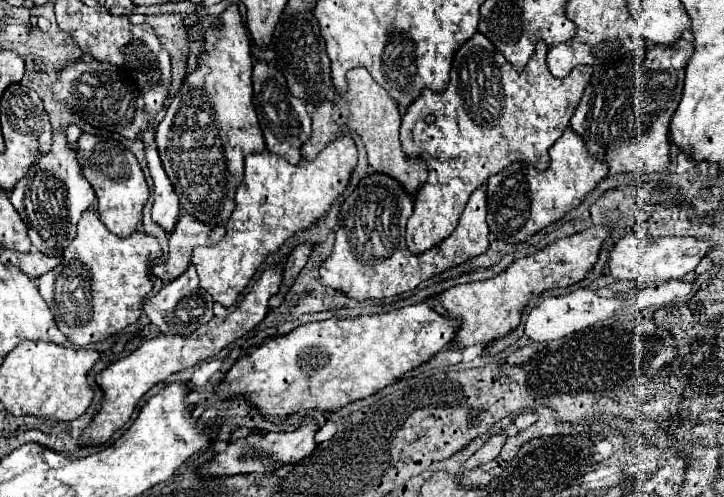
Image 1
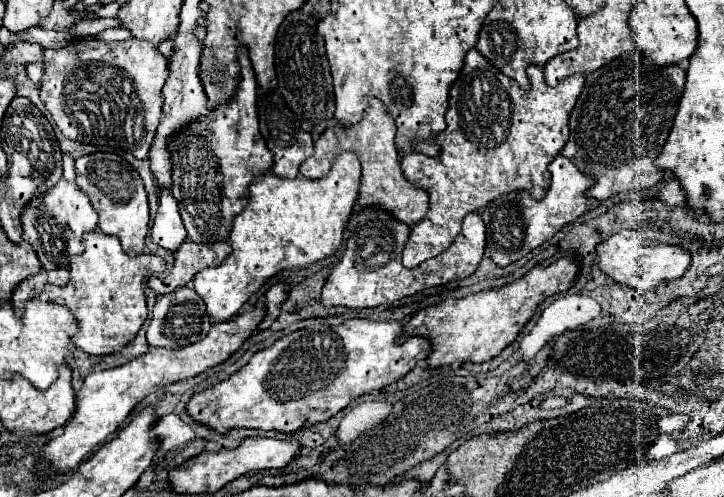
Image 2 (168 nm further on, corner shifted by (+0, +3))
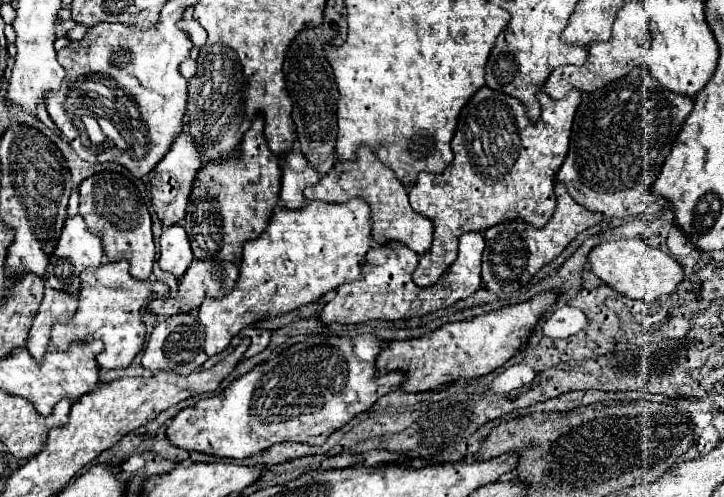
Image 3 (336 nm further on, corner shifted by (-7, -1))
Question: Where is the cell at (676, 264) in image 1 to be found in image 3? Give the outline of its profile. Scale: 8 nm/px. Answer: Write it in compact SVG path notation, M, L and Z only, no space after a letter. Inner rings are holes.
M642 238L612 240L598 244L588 256L588 268L616 292L644 302L652 302L660 296L674 294L680 282L684 280L684 268L666 252L650 248Z

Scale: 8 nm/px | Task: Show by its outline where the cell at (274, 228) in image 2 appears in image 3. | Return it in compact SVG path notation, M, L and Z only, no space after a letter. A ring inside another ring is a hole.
M360 198L348 200L346 204L330 204L322 200L312 200L298 210L288 210L284 206L276 208L262 236L248 240L244 244L240 276L236 280L234 290L230 290L222 298L204 300L202 306L198 308L198 322L204 326L204 332L206 332L206 338L204 338L206 354L208 356L220 354L242 328L250 326L256 320L262 320L270 314L286 314L290 310L296 310L308 302L318 300L320 296L338 288L340 284L360 278L360 262L370 250L370 236L372 236L370 228L372 228L370 208Z

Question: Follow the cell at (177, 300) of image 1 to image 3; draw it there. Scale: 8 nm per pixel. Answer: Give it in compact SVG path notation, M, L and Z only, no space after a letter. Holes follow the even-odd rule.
M184 312L178 316L168 316L160 320L148 340L148 346L142 354L142 366L156 370L176 370L178 374L188 374L202 366L208 360L206 352L202 352L202 326L198 324L198 312Z

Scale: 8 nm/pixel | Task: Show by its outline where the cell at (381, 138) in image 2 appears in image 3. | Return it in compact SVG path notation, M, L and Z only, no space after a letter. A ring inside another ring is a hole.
M360 146L356 150L354 160L336 160L330 172L320 178L318 184L308 186L304 192L306 200L324 200L324 202L346 202L350 198L362 196L372 210L372 230L374 240L378 244L386 244L388 240L402 240L402 244L410 246L416 254L424 254L432 244L432 220L412 210L408 204L406 186L394 176L392 168L384 166L370 146Z

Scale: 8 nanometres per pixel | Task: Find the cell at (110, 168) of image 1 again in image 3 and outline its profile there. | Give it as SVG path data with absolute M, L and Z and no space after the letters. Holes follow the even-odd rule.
M104 170L80 184L80 214L92 232L102 238L106 260L128 260L130 274L138 280L150 278L154 264L152 218L136 184L120 172Z

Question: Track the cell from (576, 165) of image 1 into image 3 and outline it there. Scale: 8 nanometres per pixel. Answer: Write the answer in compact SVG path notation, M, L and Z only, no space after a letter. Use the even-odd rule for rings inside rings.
M556 182L556 212L548 220L546 226L534 228L532 224L524 224L524 220L506 220L496 224L484 232L486 250L482 254L482 280L484 286L490 288L498 296L506 296L524 286L544 264L554 260L582 230L600 222L604 216L600 212L590 212L584 206L576 204L568 194L566 184Z

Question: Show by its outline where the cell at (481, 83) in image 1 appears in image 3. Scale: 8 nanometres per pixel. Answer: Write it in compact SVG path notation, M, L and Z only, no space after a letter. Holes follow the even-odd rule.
M486 86L466 102L452 138L452 164L442 174L420 172L414 186L408 188L410 206L434 222L434 240L430 250L420 256L412 276L414 284L432 286L446 272L456 260L458 238L464 232L484 232L512 218L522 218L538 228L550 220L556 208L554 178L570 146L572 120L580 100L578 88L560 100L542 94L538 122L528 118L528 110L518 98Z

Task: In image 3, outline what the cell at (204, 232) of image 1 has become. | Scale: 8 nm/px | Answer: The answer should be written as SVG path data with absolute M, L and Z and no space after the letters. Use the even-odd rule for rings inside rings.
M192 260L190 268L182 276L178 284L176 296L166 296L166 298L152 298L148 302L148 310L154 312L158 318L168 318L172 314L180 312L190 312L202 304L204 298L208 296L224 296L236 286L238 278L238 266L234 262L206 262L206 260Z

